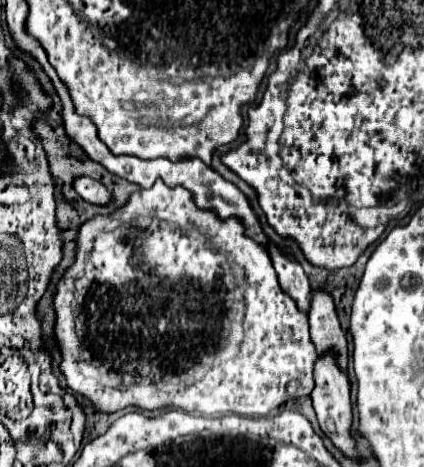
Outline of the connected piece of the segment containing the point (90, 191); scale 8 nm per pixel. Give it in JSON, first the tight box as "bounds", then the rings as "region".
{"bounds":[72,176,110,204],"region":[[[80,176],[76,178],[76,182],[72,182],[72,188],[86,200],[86,202],[92,202],[92,204],[108,204],[110,202],[110,192],[96,180],[92,178],[86,178],[86,176]]]}

